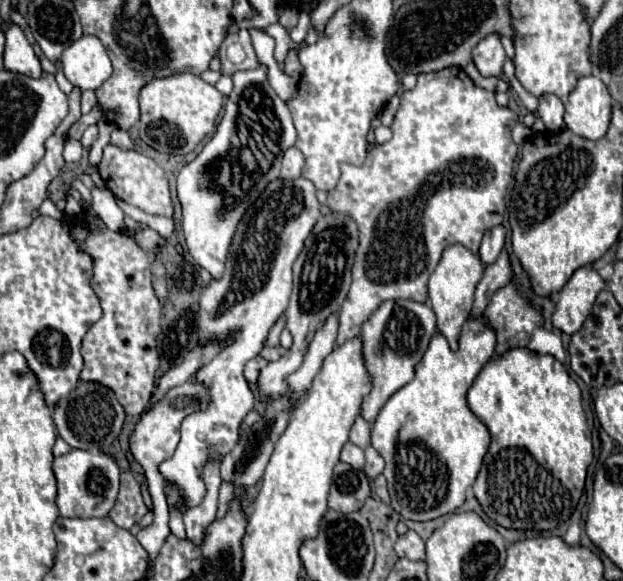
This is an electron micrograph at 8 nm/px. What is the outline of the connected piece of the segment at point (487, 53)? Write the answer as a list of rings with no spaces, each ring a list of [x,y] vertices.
[[[489,34],[473,48],[473,62],[483,78],[501,76],[501,66],[505,62],[505,50],[497,34]]]

